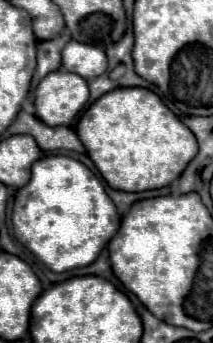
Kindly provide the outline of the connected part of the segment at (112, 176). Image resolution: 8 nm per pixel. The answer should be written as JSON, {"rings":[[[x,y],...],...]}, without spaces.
{"rings":[[[115,88],[103,94],[79,118],[77,136],[105,182],[111,188],[123,192],[143,192],[171,184],[181,176],[181,172],[197,154],[197,140],[193,132],[161,102],[157,94],[145,88]]]}

